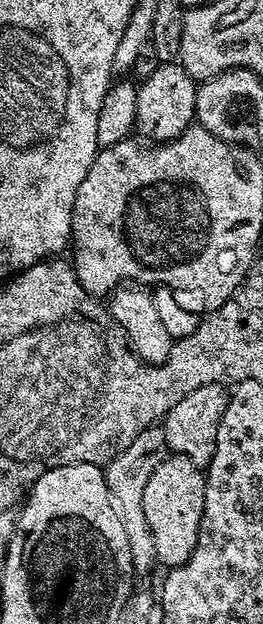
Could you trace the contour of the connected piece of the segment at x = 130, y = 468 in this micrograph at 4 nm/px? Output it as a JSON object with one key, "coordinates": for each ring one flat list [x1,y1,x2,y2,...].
{"coordinates":[[147,426,139,429,130,446,116,457,109,459,104,468,104,481,112,499,112,505,122,518,122,526,126,526,126,538,130,542,132,571,137,577,144,576,151,568,157,567,154,538,150,534,150,522,146,522,146,510,142,510,142,494,146,494,146,482,150,482,150,474,154,474,154,470,164,459,167,448,168,443,164,437,163,427]]}

